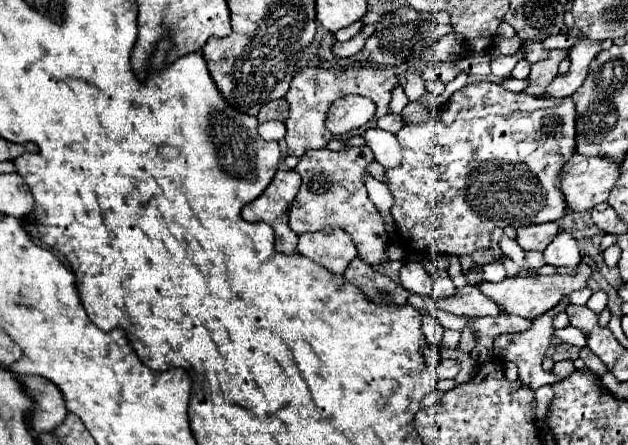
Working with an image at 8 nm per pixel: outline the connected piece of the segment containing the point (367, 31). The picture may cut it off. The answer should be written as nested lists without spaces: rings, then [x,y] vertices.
[[[365,25],[353,39],[345,41],[345,43],[335,43],[333,45],[333,53],[337,57],[351,57],[355,53],[359,53],[359,49],[365,45],[365,41],[375,33],[375,25]]]

